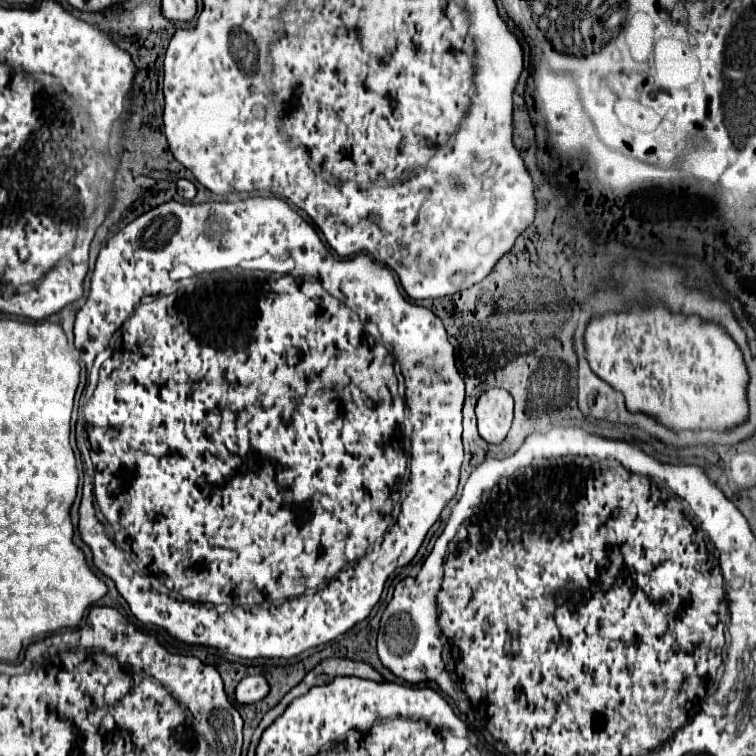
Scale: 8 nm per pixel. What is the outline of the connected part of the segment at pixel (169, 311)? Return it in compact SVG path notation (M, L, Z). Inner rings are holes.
M234 197L234 199L228 199L228 201L212 201L212 203L200 203L200 205L194 205L194 203L178 203L178 201L170 201L170 203L164 203L164 205L158 205L158 207L154 207L154 209L150 209L150 211L148 211L148 213L144 213L144 215L140 215L140 217L138 217L138 219L134 219L134 221L132 221L132 223L128 223L128 225L126 225L126 227L124 227L124 229L122 229L122 231L120 231L120 233L116 233L116 235L114 235L114 237L112 237L112 239L110 239L110 241L108 241L108 243L106 243L106 245L104 245L104 247L102 247L102 249L100 249L100 255L98 255L98 261L96 261L96 267L94 267L94 275L92 275L92 285L90 285L90 295L88 295L88 299L86 299L86 303L84 303L84 307L82 307L82 309L80 309L80 311L78 311L78 315L76 315L76 323L74 323L74 347L76 347L76 351L78 351L78 353L80 353L80 359L82 359L82 361L84 361L84 363L86 363L86 367L88 367L88 369L90 369L90 367L92 367L92 363L94 363L94 359L96 359L96 355L98 355L98 353L102 353L102 351L104 351L104 349L106 349L106 347L108 347L108 343L110 343L110 339L112 339L112 335L114 335L114 333L116 333L116 331L118 331L118 333L120 333L120 335L118 335L118 339L116 339L116 343L114 343L114 347L112 347L112 349L114 349L114 351L112 351L112 357L110 357L110 359L108 359L108 361L106 361L106 363L104 363L104 365L102 365L102 369L100 369L100 381L98 381L98 387L96 387L96 391L94 391L94 397L92 397L92 399L90 399L90 401L88 401L88 403L86 403L86 407L84 407L84 419L86 419L86 423L85 423L85 421L84 421L84 420L83 420L83 418L80 418L80 419L79 419L79 420L78 420L78 423L77 423L77 430L85 430L85 428L84 428L84 427L85 427L85 424L86 424L86 437L88 437L88 447L90 447L90 457L92 457L92 461L94 461L94 493L96 493L96 499L98 499L98 505L100 505L100 509L102 509L102 513L104 513L104 515L106 515L106 519L108 519L108 523L110 523L110 525L112 525L112 527L114 527L114 539L113 539L113 538L112 538L112 537L110 537L110 535L108 535L108 533L106 533L106 529L104 529L104 527L102 527L102 525L100 525L100 521L98 521L98 517L96 517L96 508L95 508L95 505L94 505L94 495L93 495L93 484L92 484L92 481L91 481L91 480L89 480L89 479L87 479L87 480L85 480L85 481L84 481L84 484L83 484L83 494L82 494L82 503L80 503L80 531L82 531L82 539L84 539L84 541L86 541L86 543L88 543L88 545L90 545L90 549L92 549L92 553L94 553L94 565L96 565L96 567L98 567L98 569L100 569L100 571L102 571L102 573L104 573L104 575L106 575L106 577L110 577L110 579L112 579L112 581L114 581L114 583L116 583L116 587L118 587L118 593L120 593L120 595L122 595L122 597L124 597L124 599L126 599L126 601L128 601L128 605L130 605L130 609L132 609L132 613L134 613L134 617L136 617L136 619L138 619L138 621L140 621L140 623L152 623L152 625L158 625L158 627L162 627L162 629L166 629L166 631L168 631L168 633L170 633L170 635L172 635L172 637L176 637L176 639L180 639L180 641L184 641L184 643L192 643L192 645L210 645L210 647L216 647L216 649L220 649L220 651L224 651L224 653L230 653L230 655L236 655L236 657L242 657L242 659L256 659L256 657L284 657L284 659L290 659L290 657L296 657L296 655L300 655L300 653L302 653L302 651L306 651L306 649L310 649L310 647L316 647L316 645L322 645L322 643L328 643L328 641L332 641L332 639L336 639L336 637L338 637L338 635L342 635L342 633L346 633L346 631L348 631L348 629L352 629L352 627L354 627L354 625L356 625L356 623L358 623L358 621L362 621L362 619L366 619L366 617L368 617L368 613L370 613L370 609L372 609L372 607L374 607L374 605L376 605L376 603L378 603L378 599L380 599L380 595L382 595L382 589L384 589L384 583L386 583L386 579L388 579L388 575L390 575L390 573L392 573L392 571L394 571L394 569L396 569L396 567L404 567L404 565L408 565L408 563L410 563L410 561L412 561L412 559L414 559L414 555L416 555L416 551L418 551L418 549L420 549L420 545L422 545L422 541L424 541L424 537L426 537L426 533L428 533L428 529L430 529L430 527L432 527L432 525L434 525L434 523L436 523L436 519L438 519L438 517L440 517L440 513L442 513L442 509L444 509L444 505L446 505L446 503L448 503L448 501L450 501L450 499L452 499L452 497L454 497L454 495L456 495L456 489L458 489L458 477L460 477L460 465L462 465L462 459L464 459L464 449L462 449L462 403L464 403L464 381L462 381L462 377L460 377L460 373L458 373L458 369L456 369L456 357L454 357L454 347L452 347L452 345L450 345L450 341L448 341L448 335L446 335L446 329L444 329L444 325L442 325L442 321L440 321L440 319L438 319L438 317L436 317L436 315L434 315L434 313L432 313L432 311L430 311L430 309L426 309L426 307L420 307L420 305L414 305L414 303L410 303L410 301L406 301L406 299L404 299L404 297L402 297L402 293L400 293L400 291L398 291L398 283L396 283L396 279L394 279L394 273L392 273L392 269L390 269L390 267L386 267L386 265L380 265L380 263L376 263L376 261L372 261L372 259L370 259L370 257L368 257L368 255L364 255L364 253L360 253L360 255L356 255L356 257L352 257L352 259L336 259L336 257L334 257L334 255L332 255L332 253L330 253L330 251L328 251L328 249L326 249L326 245L324 245L324 243L322 243L322 241L320 241L320 237L318 237L318 233L316 233L316 231L314 231L314 227L312 227L312 225L310 225L310 223L308 223L308 221L306 221L306 219L302 219L302 217L300 217L300 215L298 215L298 213L296 213L296 211L292 211L292 209L290 209L290 207L288 207L288 203L284 203L284 201L280 201L280 199L276 199L276 197L246 197L246 199L242 199L242 197ZM210 215L212 215L212 217L214 217L214 219L216 219L216 237L210 237L210 235L208 235L208 233L206 233L206 231L208 231L208 217L210 217ZM316 281L320 281L320 283L330 283L330 285L334 285L334 287L336 287L336 289L340 289L340 291L342 291L342 293L344 293L344 295L346 295L346 297L348 297L348 301L350 301L350 303L352 303L352 305L354 305L354 307L360 307L360 309L362 309L362 311L364 311L364 313L366 313L366 319L368 319L368 321L370 321L370 317L374 317L374 321L376 321L376 325L378 325L378 331L380 331L380 337L382 337L382 341L384 341L384 343L386 343L386 347L390 347L390 351L392 351L392 355L390 355L390 351L388 351L388 349L386 349L386 347L384 347L384 345L380 345L380 343L376 343L376 339L374 339L374 337L370 337L370 335L366 335L366 331L364 331L364 325L362 325L362 323L360 323L360 317L358 317L358 315L356 315L356 313L354 313L354 311L352 311L352 309L350 309L350 307L348 307L348 305L344 305L344 303L342 303L342 301L338 301L338 299L336 299L336 297L332 297L332 295L330 295L330 293L328 293L328 291L326 291L326 289L324 289L324 287L322 287L322 285L320 285L320 283L316 283ZM392 357L394 357L394 359L396 359L396 361L398 361L398 365L400 365L400 371L402 371L402 375L404 375L404 381L406 381L406 405L407 405L407 417L408 417L408 419L410 419L410 423L412 423L412 435L410 435L410 443L411 443L411 450L410 450L410 453L408 453L408 447L406 447L406 443L404 443L404 435L402 435L402 423L404 423L404 409L406 409L406 405L404 405L404 401L402 401L402 397L400 397L400 395L398 395L398 379L396 379L396 375L394 375L394 367L392 367L392 365L394 365L394 361L392 361ZM408 455L410 455L410 459L409 459L409 471L408 471L408 472L409 472L409 474L408 474L408 476L407 476L407 477L406 477L406 478L405 478L405 479L404 479L404 480L403 480L403 481L402 481L402 489L404 489L404 499L403 499L403 501L402 501L402 507L400 507L400 515L398 515L398 519L396 519L396 523L394 523L394 525L392 525L392 529L390 529L390 531L388 531L388 533L386 533L386 529L388 529L388 517L390 517L390 519L392 519L392 509L394 509L394 501L396 501L396 497L398 497L398 487L400 487L400 483L398 483L398 485L396 485L396 481L398 481L398 479L400 479L400 477L404 477L404 473L406 473L406 457L408 457ZM334 487L338 487L338 499L334 499L334 497L332 497L332 495L334 495L334 491L336 491L336 489L334 489ZM121 549L124 549L124 551L128 551L128 553L132 553L132 555L136 555L136 557L140 557L140 559L142 559L142 563L146 563L146 565L150 565L150 575L146 575L146 577L144 577L144 575L140 575L140 573L142 573L142 571L140 571L140 569L138 569L138 563L136 563L136 571L138 571L138 573L134 573L134 571L132 571L132 569L130 569L130 565L128 565L128 561L126 561L126 557L125 557L125 554L124 554L124 552L123 552L123 551L122 551L122 550L121 550ZM152 577L158 577L158 585L162 585L162 591L166 591L166 593L170 593L170 595L178 595L178 599L176 599L176 597L170 597L170 595L164 595L164 593L160 593L160 591L156 591L156 589L154 589L154 587L152 587L152 583L150 583L150 581L152 581Z

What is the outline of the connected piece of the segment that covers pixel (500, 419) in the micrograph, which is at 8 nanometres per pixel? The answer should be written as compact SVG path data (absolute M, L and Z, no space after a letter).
M488 389L476 403L478 433L488 443L500 445L512 425L514 401L506 389Z

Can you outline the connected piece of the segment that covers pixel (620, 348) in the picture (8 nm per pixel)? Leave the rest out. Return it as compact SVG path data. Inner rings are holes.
M664 305L650 309L630 309L626 313L608 313L594 319L584 335L586 359L600 379L624 393L630 411L646 411L660 423L672 429L712 429L722 431L740 425L748 417L746 383L748 371L738 345L730 335L712 323L702 323L698 317L672 315Z

